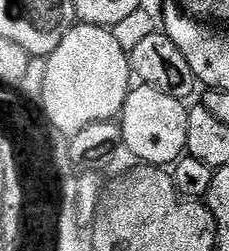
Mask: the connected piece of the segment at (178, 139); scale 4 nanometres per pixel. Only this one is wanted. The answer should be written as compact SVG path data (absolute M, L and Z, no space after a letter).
M143 83L137 84L129 92L124 106L120 108L118 124L123 148L125 150L128 148L140 160L137 162L145 166L172 167L181 157L185 156L188 147L188 109L181 98L171 97L169 93L162 93Z

